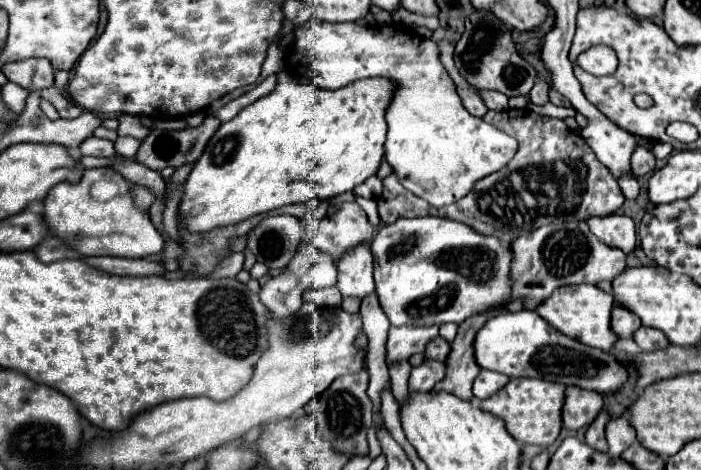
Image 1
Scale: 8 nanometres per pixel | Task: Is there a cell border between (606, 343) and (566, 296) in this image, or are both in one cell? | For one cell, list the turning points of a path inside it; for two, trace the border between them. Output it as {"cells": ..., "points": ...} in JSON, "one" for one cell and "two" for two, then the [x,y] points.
{"cells":"one","points":[[602,330]]}

